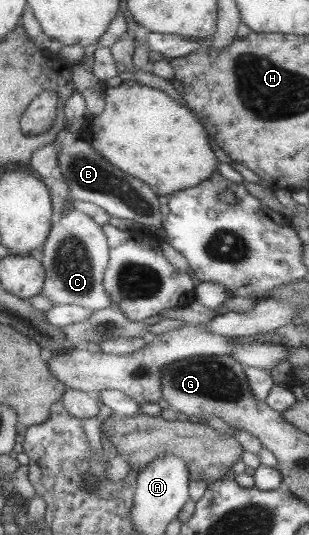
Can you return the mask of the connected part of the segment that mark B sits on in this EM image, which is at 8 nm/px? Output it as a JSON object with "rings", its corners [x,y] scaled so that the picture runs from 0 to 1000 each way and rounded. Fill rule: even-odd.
{"rings":[[[214,239],[184,250],[184,260],[204,273],[188,288],[191,314],[223,348],[230,372],[301,378],[359,404],[430,411],[502,432],[508,447],[521,441],[531,415],[521,379],[515,364],[495,359],[479,344],[366,310],[333,290],[320,290],[320,282],[307,282],[307,277],[269,264],[252,247]]]}

